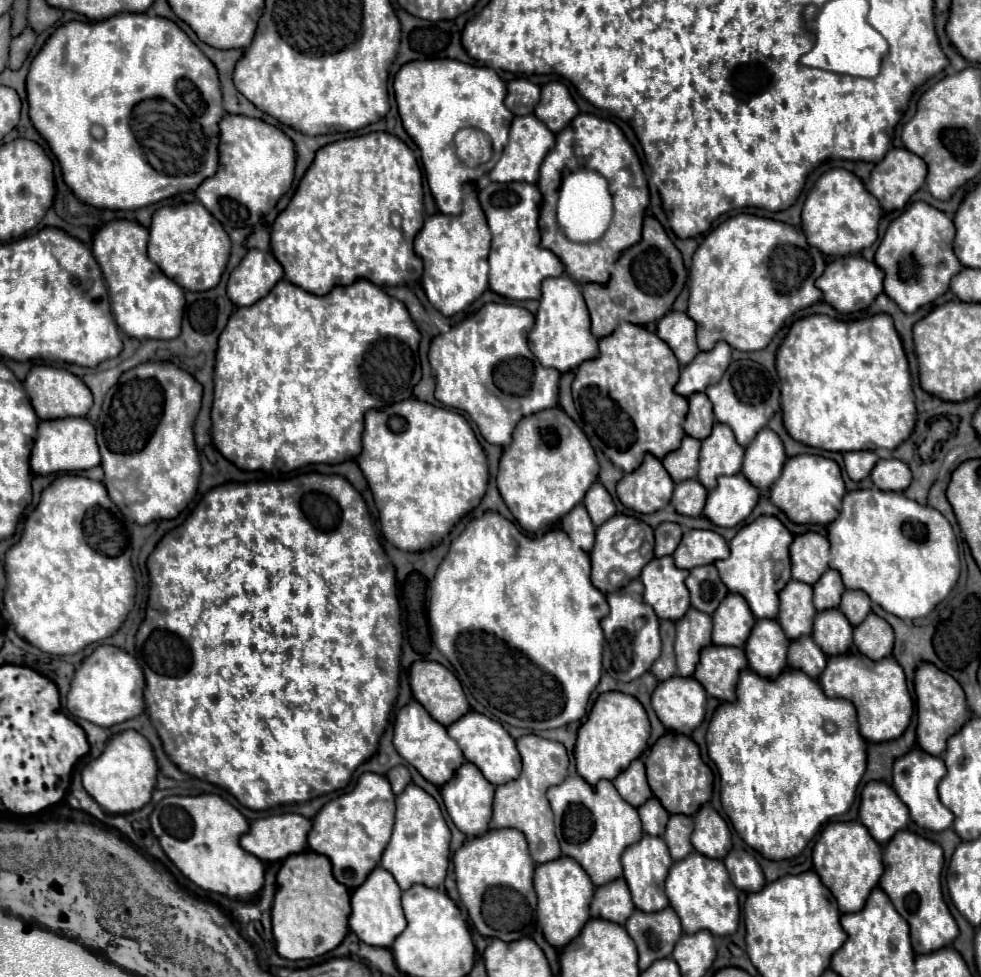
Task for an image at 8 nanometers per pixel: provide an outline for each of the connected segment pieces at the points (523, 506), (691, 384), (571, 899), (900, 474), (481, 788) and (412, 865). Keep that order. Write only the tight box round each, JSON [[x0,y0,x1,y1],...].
[[496,407,598,533],[674,341,732,397],[534,855,594,949],[870,459,912,491],[440,763,494,837],[380,783,450,891]]

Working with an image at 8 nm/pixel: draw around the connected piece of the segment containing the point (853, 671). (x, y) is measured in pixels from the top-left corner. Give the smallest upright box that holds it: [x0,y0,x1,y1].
[818,651,914,743]

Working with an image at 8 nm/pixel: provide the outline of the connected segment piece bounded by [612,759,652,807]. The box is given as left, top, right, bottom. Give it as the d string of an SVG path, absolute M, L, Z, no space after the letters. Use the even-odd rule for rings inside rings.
M642 759L632 761L632 765L624 773L620 773L620 777L616 777L612 783L616 791L622 795L622 799L628 801L632 807L640 807L644 801L652 797L652 791L646 783L646 769Z

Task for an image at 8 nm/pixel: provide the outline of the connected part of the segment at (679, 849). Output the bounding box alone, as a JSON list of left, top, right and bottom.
[664,815,694,861]

